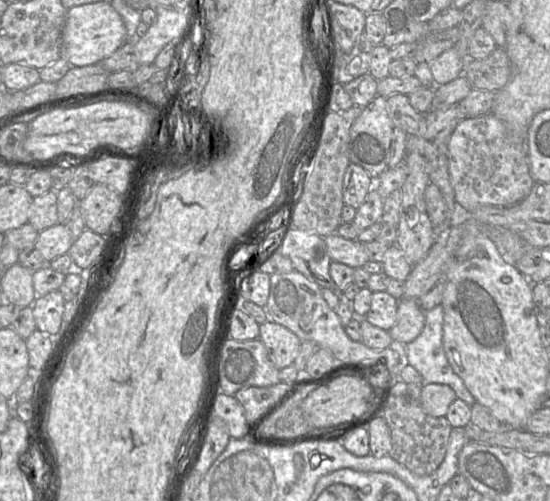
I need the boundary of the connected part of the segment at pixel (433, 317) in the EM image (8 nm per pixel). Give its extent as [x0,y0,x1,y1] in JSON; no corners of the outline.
[406,305,476,407]

